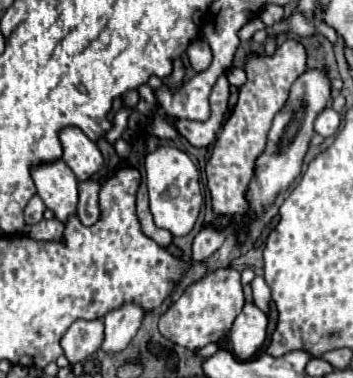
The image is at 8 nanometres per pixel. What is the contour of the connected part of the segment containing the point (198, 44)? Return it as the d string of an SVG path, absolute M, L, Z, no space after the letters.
M198 39L194 43L188 45L188 59L190 59L190 65L194 71L204 71L210 61L212 61L212 51L210 51L210 45L204 41L204 39Z

